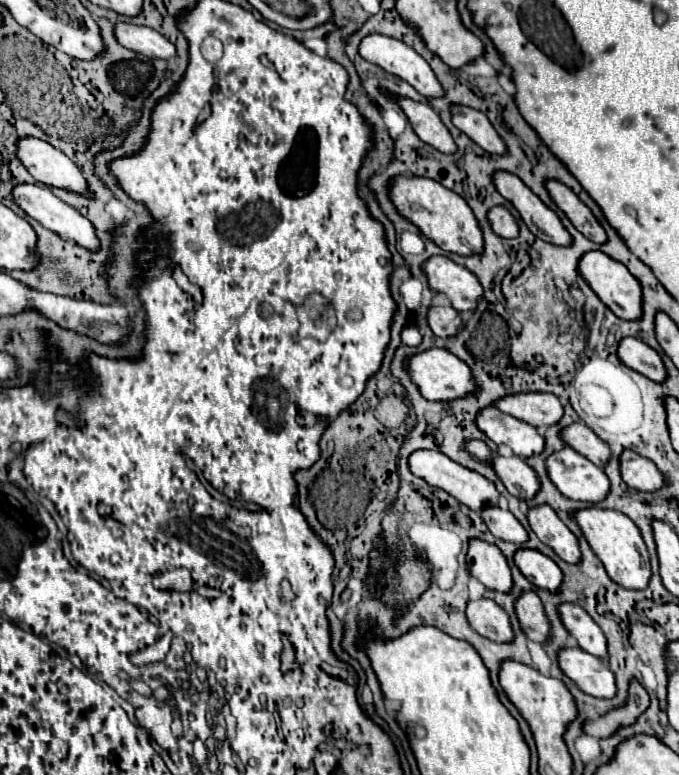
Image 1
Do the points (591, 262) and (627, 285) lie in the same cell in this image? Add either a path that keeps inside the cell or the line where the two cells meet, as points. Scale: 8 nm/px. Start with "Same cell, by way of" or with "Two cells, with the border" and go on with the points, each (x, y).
Same cell, by way of (604, 281)

